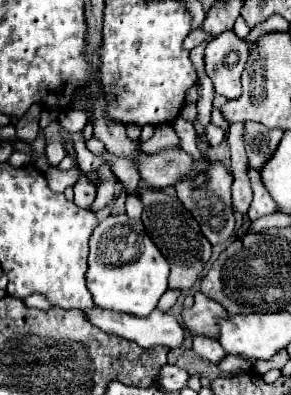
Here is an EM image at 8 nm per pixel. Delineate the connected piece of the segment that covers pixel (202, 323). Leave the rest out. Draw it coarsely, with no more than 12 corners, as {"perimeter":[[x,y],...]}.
{"perimeter":[[203,292],[195,306],[183,310],[183,320],[193,334],[217,336],[217,316],[227,316],[221,304]]}

